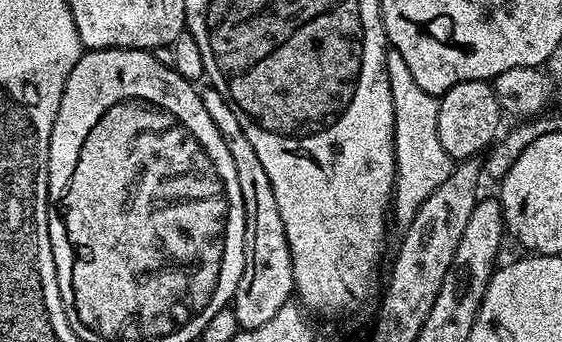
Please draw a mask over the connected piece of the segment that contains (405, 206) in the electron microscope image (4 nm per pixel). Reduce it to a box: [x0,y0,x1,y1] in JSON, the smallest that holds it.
[385,49,455,234]

